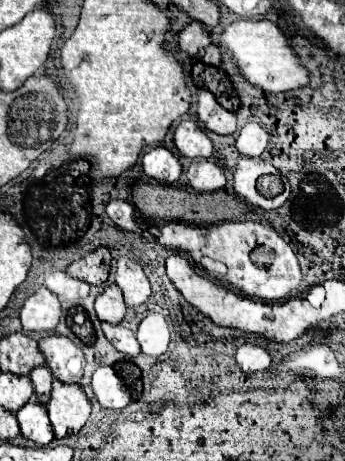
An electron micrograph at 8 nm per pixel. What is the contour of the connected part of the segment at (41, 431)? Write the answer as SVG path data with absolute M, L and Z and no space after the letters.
M28 401L24 407L20 407L16 411L16 419L18 419L22 435L26 439L30 439L38 445L48 445L54 439L46 405L40 405L38 401Z

